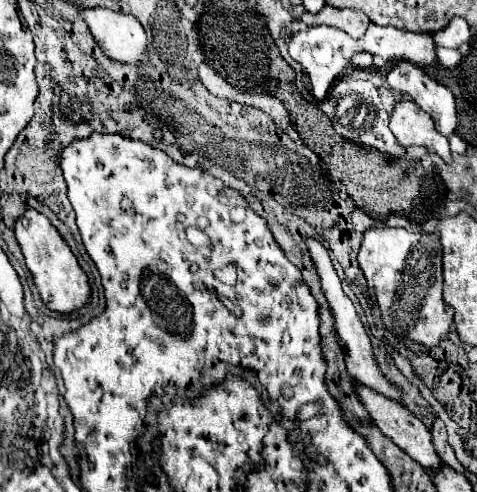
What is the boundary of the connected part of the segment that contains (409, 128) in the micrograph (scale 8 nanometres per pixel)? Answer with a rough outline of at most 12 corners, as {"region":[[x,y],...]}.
{"region":[[400,101],[390,129],[402,147],[422,145],[452,163],[448,139],[416,103]]}

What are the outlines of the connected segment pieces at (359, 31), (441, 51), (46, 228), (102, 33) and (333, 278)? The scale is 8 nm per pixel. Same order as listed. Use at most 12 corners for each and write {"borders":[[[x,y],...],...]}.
{"borders":[[[326,7],[304,13],[306,25],[332,25],[360,39],[370,23],[362,9]],[[436,45],[436,55],[442,67],[456,67],[460,61],[458,49]],[[38,211],[16,239],[44,305],[72,313],[90,301],[88,277]],[[82,9],[110,59],[140,65],[148,35],[132,15]],[[304,237],[354,379],[400,401],[342,291],[328,251]]]}

